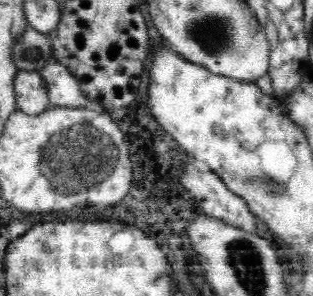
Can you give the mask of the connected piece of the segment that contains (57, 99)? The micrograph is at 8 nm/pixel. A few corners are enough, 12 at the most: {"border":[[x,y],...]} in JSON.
{"border":[[54,57],[38,73],[52,107],[96,113],[82,96],[76,78]]}

